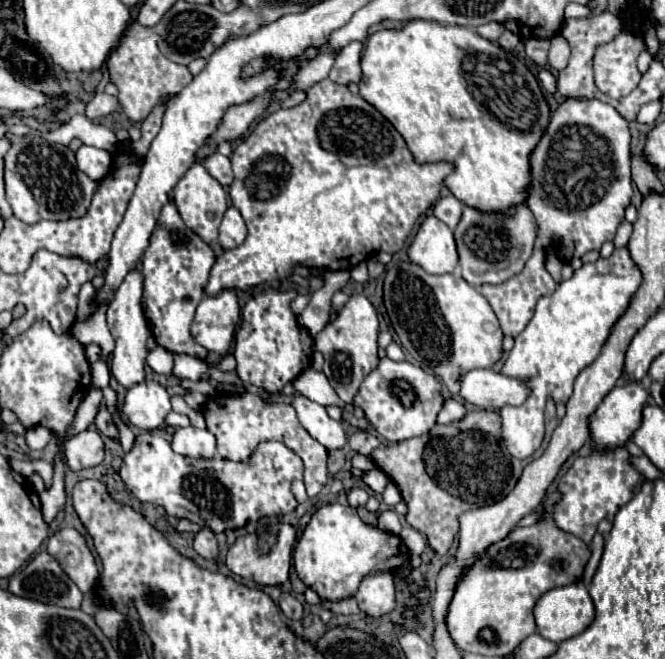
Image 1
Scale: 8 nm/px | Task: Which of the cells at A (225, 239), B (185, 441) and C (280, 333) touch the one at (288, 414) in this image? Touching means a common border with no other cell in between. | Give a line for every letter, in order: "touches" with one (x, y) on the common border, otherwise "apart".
A: apart
B: touches (214, 437)
C: touches (255, 389)

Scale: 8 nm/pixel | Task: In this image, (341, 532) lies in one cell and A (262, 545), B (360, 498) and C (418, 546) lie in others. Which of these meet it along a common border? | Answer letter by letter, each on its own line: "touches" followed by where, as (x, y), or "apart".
A: touches (293, 550)
B: touches (349, 505)
C: touches (404, 545)

